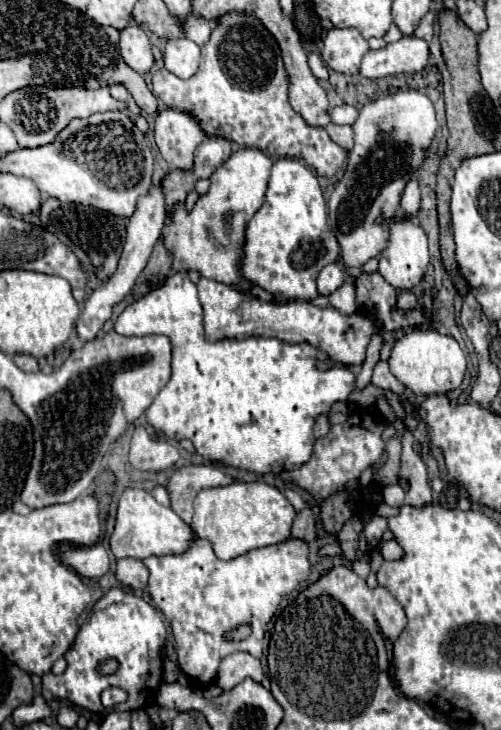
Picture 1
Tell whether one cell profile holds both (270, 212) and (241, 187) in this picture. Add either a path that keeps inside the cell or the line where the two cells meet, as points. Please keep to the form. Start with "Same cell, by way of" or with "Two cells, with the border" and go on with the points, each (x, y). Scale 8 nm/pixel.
Two cells, with the border (252, 284), (241, 275), (239, 267), (239, 261), (243, 256), (244, 232), (246, 224), (264, 203), (274, 160)

